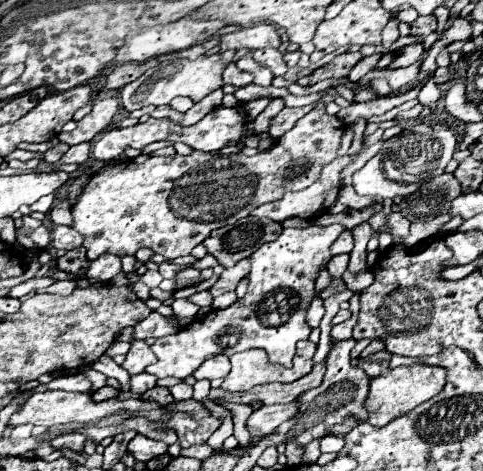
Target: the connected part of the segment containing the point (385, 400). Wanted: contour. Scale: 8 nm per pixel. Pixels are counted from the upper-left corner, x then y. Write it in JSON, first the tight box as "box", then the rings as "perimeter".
{"box":[365,364,445,426],"perimeter":[[[413,364],[413,366],[399,366],[395,370],[387,370],[377,378],[371,378],[369,394],[365,400],[367,410],[367,422],[373,426],[385,426],[393,418],[401,416],[403,412],[409,412],[411,408],[427,402],[429,398],[437,396],[441,388],[445,386],[445,368],[433,368],[425,364]]]}

